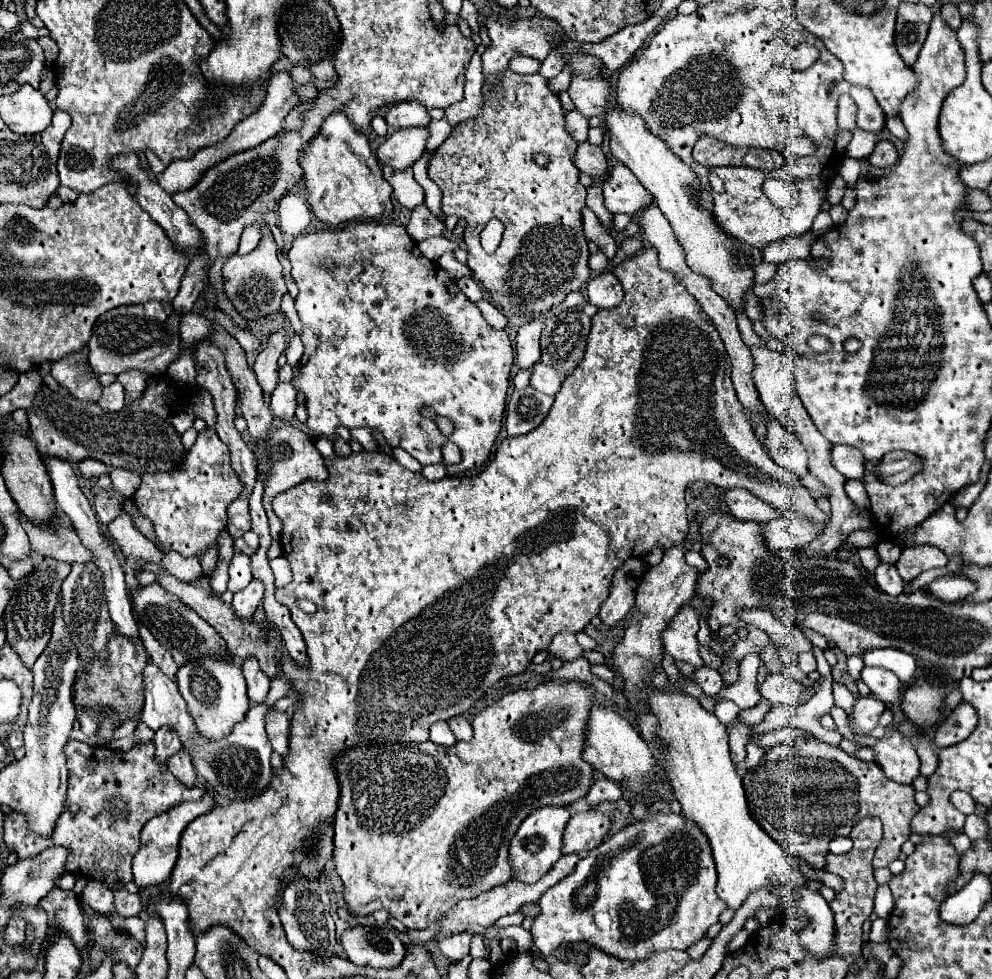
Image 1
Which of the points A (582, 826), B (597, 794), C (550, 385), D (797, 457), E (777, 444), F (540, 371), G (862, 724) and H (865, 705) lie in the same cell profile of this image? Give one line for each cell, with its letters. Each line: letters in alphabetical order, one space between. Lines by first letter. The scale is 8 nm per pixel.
A
B
C F
D E
G H

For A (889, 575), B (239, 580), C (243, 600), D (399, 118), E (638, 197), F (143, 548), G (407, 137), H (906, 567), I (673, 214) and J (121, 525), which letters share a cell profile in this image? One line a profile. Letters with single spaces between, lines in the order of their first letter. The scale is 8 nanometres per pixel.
A
B
C
D
E
F J
G
H
I

